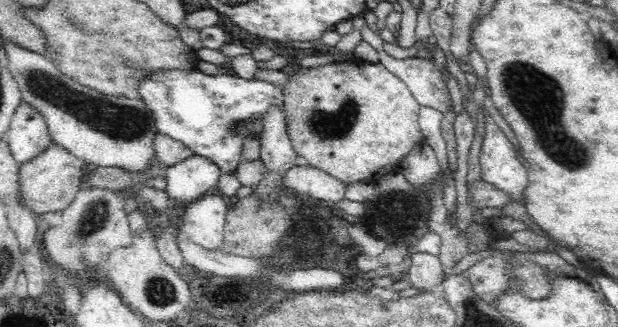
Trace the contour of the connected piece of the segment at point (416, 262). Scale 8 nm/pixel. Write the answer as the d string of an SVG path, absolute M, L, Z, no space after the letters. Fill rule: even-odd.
M426 252L409 254L407 280L418 289L438 290L443 277L443 266L440 259Z

